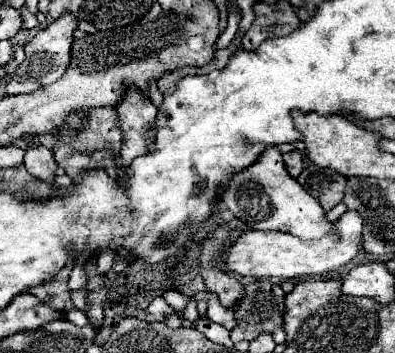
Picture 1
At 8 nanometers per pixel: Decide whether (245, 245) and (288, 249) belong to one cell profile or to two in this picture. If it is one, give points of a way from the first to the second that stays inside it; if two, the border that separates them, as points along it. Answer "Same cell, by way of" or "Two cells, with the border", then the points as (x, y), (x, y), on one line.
Same cell, by way of (268, 241)

